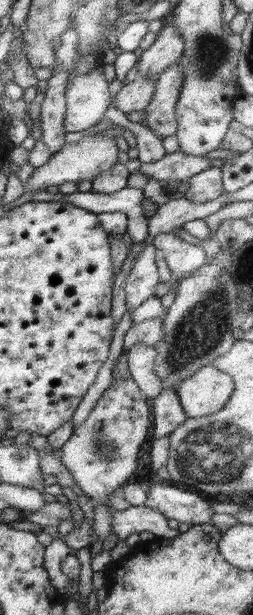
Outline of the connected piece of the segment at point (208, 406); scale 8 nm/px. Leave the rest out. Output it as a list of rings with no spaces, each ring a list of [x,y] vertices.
[[[210,365],[201,368],[175,388],[187,418],[210,416],[222,410],[231,399],[235,380]]]

